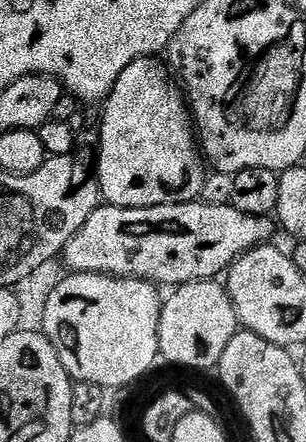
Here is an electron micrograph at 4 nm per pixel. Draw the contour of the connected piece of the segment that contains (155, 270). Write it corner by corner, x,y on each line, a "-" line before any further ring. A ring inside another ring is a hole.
203,202
166,203
165,205
157,205
156,207
112,207
110,205
101,205
92,213
89,221
85,221
85,225
81,225
81,229
69,240
66,247
63,248
61,252
62,262
67,262
71,266
68,268
75,273
84,271
85,273
97,273
98,275
115,275
119,279
146,279
148,283
156,285
164,285
163,283
182,285
185,283
194,283
197,279
214,280
216,277
222,276
230,268
231,264
238,261
245,253
249,253
255,247
261,247
272,242
271,234
277,231
277,223
274,218
266,215
241,213
236,207
230,206
226,202
223,202
224,204

